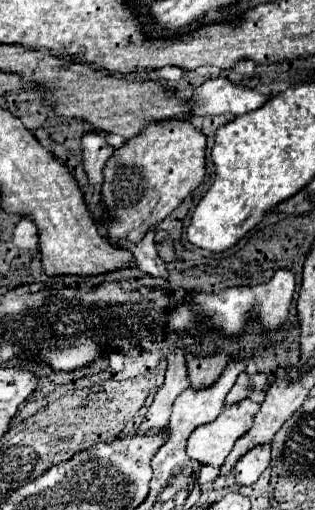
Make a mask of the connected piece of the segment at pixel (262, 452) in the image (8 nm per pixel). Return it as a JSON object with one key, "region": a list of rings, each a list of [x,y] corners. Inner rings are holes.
{"region":[[[271,442],[253,446],[235,464],[235,480],[243,486],[255,484],[263,474],[263,470],[269,466],[271,458]]]}

